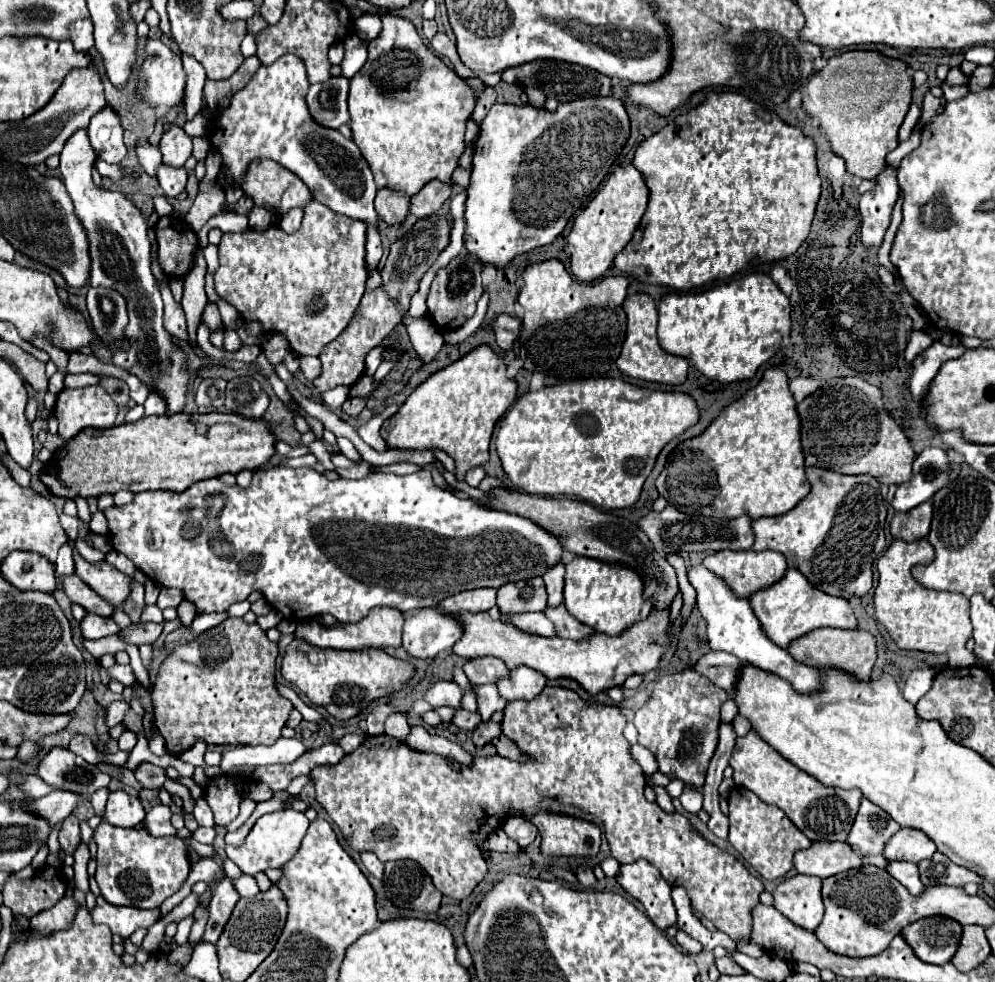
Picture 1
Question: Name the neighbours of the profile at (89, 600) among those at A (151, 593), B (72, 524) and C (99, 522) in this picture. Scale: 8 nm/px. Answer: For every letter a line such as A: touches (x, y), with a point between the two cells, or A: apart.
A: apart
B: apart
C: apart

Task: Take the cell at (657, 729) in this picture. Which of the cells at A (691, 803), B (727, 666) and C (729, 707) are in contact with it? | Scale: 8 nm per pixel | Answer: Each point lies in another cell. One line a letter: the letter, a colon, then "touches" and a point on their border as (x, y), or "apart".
A: touches (692, 787)
B: touches (708, 680)
C: touches (719, 709)

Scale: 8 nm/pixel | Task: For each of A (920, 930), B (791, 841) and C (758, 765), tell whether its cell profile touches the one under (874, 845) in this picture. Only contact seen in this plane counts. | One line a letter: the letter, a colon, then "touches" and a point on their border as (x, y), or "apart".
A: apart
B: apart
C: touches (854, 818)

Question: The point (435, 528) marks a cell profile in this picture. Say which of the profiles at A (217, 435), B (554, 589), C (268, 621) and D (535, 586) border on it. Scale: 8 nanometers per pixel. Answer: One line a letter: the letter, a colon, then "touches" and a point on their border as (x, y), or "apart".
A: touches (176, 491)
B: touches (551, 566)
C: touches (278, 612)
D: touches (519, 581)

